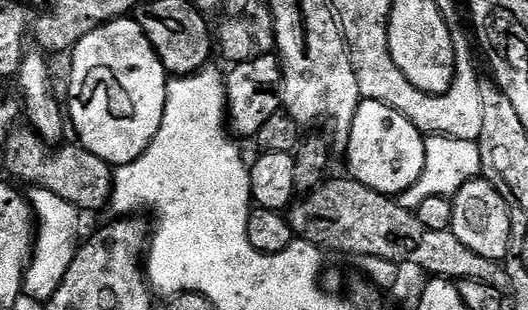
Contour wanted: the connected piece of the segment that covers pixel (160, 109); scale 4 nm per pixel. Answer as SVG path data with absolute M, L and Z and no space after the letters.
M133 18L109 20L92 34L80 38L72 50L70 60L70 89L66 96L70 99L68 116L75 124L77 143L84 145L96 158L104 158L111 166L131 164L156 138L160 122L164 118L168 73L156 50L148 42L144 30Z

